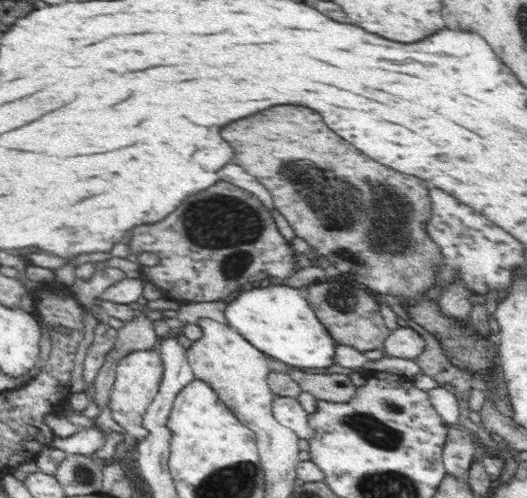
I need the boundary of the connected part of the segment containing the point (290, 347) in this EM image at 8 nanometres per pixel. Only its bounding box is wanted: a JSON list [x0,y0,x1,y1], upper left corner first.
[224,285,335,369]

